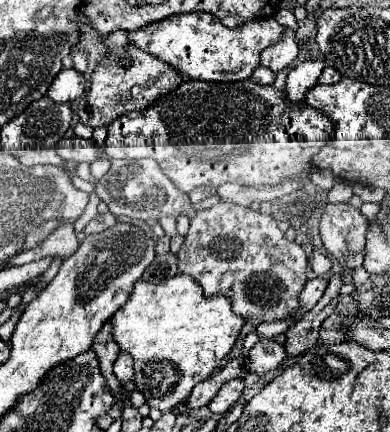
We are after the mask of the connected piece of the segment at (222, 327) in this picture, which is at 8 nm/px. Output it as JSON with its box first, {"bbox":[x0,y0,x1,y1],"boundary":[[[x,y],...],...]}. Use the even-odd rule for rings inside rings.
{"bbox":[112,274,244,412],"boundary":[[[176,274],[174,278],[168,278],[160,284],[150,282],[138,282],[132,290],[132,296],[124,308],[120,308],[112,316],[112,338],[120,346],[120,350],[128,352],[134,360],[134,372],[136,372],[136,388],[144,392],[146,402],[150,408],[158,408],[162,412],[172,410],[176,404],[186,400],[192,392],[192,388],[206,380],[224,360],[224,356],[232,350],[240,328],[244,324],[244,318],[236,316],[230,308],[230,300],[224,296],[212,296],[204,298],[202,288],[184,274]]]}

